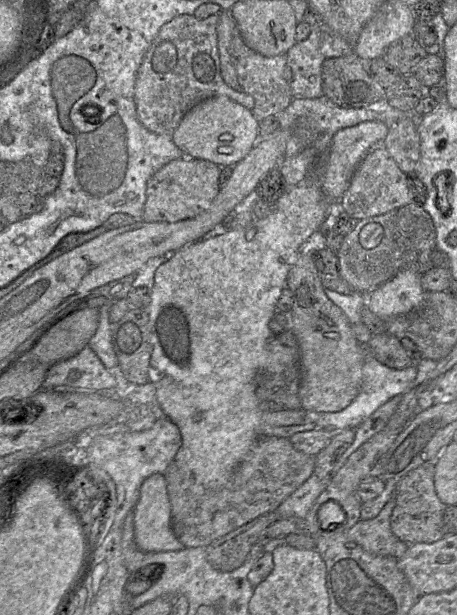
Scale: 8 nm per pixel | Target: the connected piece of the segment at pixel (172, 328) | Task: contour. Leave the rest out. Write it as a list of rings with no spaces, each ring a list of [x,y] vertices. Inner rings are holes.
[[[377,120],[364,121],[355,126],[340,129],[333,136],[326,155],[316,161],[310,169],[309,174],[293,190],[280,194],[275,202],[275,210],[268,217],[260,221],[252,220],[252,223],[243,229],[219,233],[214,237],[189,243],[179,250],[176,250],[168,261],[157,268],[151,292],[151,303],[147,309],[149,315],[149,336],[153,347],[150,365],[160,374],[159,381],[155,383],[157,388],[157,400],[165,417],[175,423],[181,433],[182,442],[174,458],[174,462],[183,472],[190,472],[195,481],[207,490],[217,491],[229,483],[237,467],[256,442],[262,437],[262,423],[270,426],[293,426],[303,424],[306,411],[302,409],[264,412],[259,407],[255,395],[255,374],[262,363],[264,349],[272,337],[268,324],[276,312],[276,305],[280,295],[283,289],[286,288],[288,272],[296,263],[299,253],[302,252],[304,243],[314,232],[321,229],[325,220],[331,215],[331,208],[340,207],[340,200],[348,189],[358,165],[377,143],[382,143],[385,140],[388,132],[389,127],[384,122]]]

